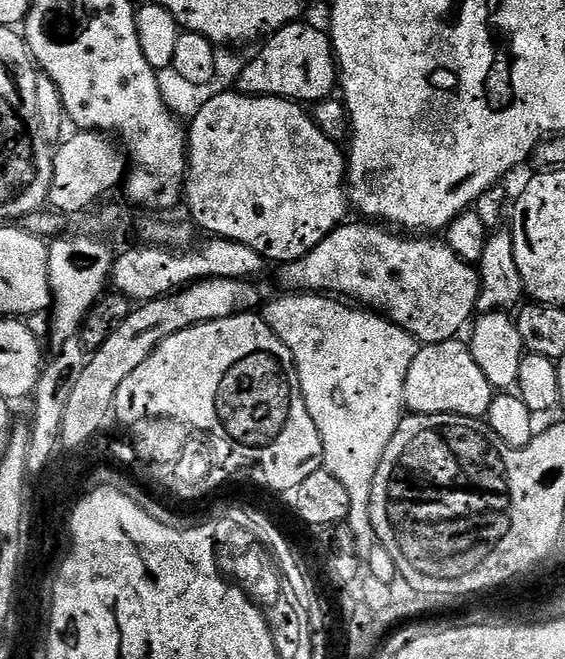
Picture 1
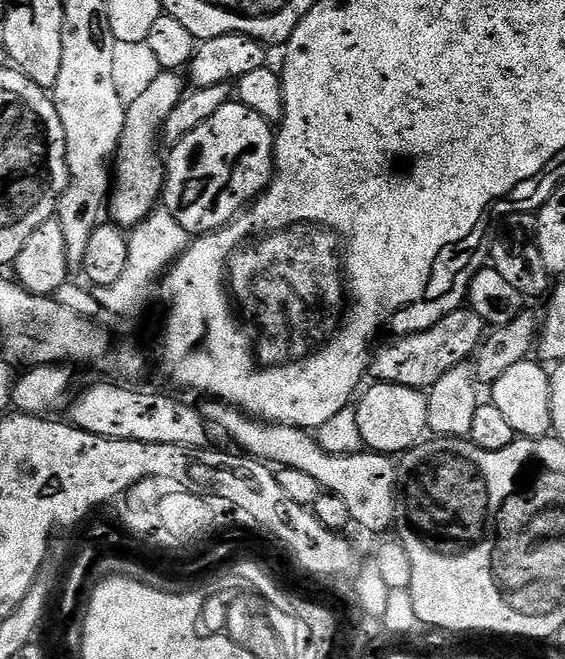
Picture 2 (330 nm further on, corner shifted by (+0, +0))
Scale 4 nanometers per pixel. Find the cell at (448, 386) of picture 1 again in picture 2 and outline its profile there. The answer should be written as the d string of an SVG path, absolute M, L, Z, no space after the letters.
M376 382L371 386L373 388L364 397L363 395L359 397L360 405L358 400L354 408L358 430L364 439L364 448L385 454L403 454L414 445L421 443L422 437L429 431L427 395L419 388L401 384Z

